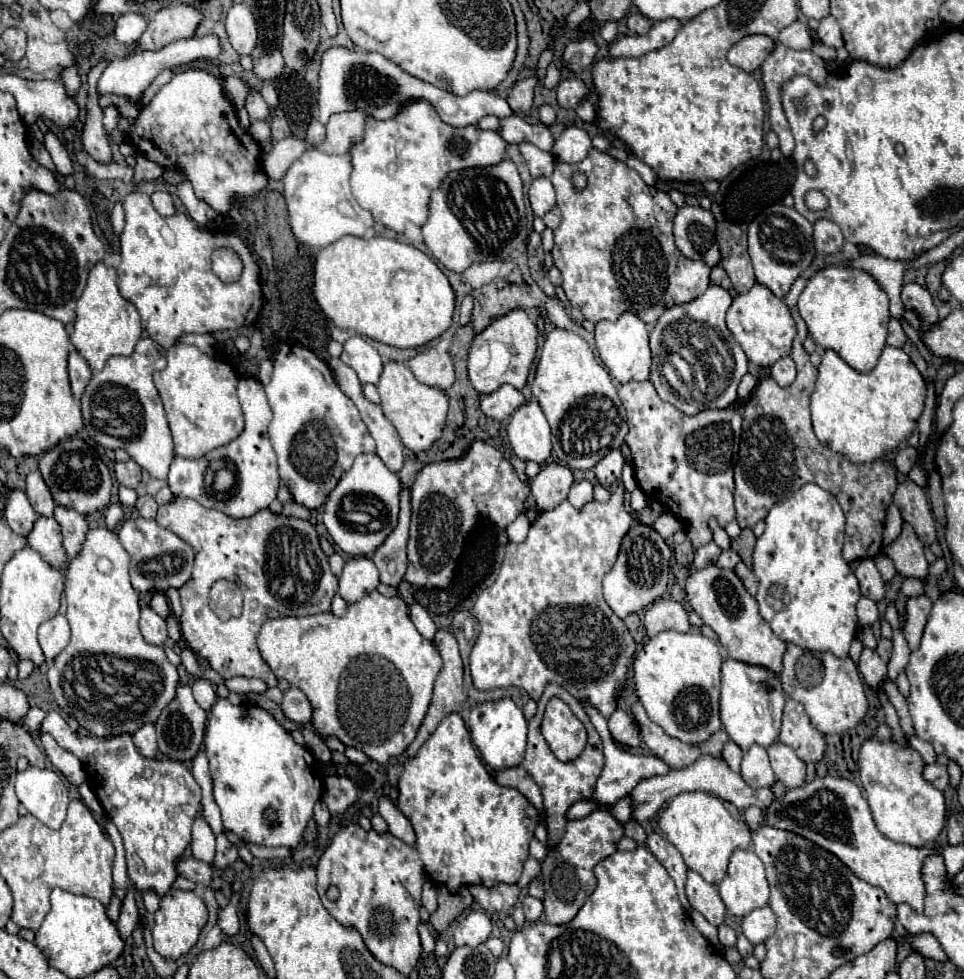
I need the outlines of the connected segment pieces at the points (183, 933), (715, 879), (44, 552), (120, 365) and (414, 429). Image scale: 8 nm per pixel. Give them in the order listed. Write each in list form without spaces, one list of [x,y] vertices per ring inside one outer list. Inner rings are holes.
[[[171,888],[163,900],[161,900],[161,908],[155,912],[155,924],[153,924],[153,948],[169,960],[177,960],[183,954],[187,954],[191,950],[191,946],[195,946],[201,928],[207,922],[207,908],[203,904],[203,900],[199,896],[195,896],[195,892],[189,890],[175,890]]]
[[[707,792],[677,794],[659,820],[661,832],[681,852],[689,870],[699,872],[709,884],[719,884],[727,874],[727,864],[737,848],[749,848],[751,832],[745,822],[733,818],[723,800]]]
[[[39,516],[31,534],[27,536],[27,544],[41,554],[41,558],[55,570],[67,570],[69,556],[63,548],[61,526],[55,518]]]
[[[141,338],[135,346],[135,352],[131,356],[111,356],[105,362],[105,368],[101,372],[95,372],[93,378],[87,384],[87,390],[81,398],[81,412],[85,420],[87,434],[103,448],[117,450],[123,448],[135,460],[143,470],[147,470],[153,478],[167,478],[169,464],[175,456],[173,452],[173,436],[165,418],[165,410],[159,398],[159,392],[153,384],[153,372],[165,368],[165,350],[151,338]]]
[[[403,362],[385,364],[377,390],[381,394],[383,414],[397,428],[405,448],[409,448],[411,452],[427,452],[441,438],[449,410],[449,400],[443,390],[417,382],[409,366]]]

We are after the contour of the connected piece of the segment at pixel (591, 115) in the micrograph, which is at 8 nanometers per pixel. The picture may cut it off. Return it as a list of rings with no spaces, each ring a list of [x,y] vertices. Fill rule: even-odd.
[[[589,100],[581,102],[579,108],[577,108],[577,116],[579,116],[581,120],[585,120],[585,122],[593,122],[593,120],[595,120],[595,108],[593,108],[593,104],[591,104]]]

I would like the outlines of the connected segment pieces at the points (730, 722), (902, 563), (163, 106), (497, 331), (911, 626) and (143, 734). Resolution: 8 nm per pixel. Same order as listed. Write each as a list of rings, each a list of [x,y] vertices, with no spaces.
[[[731,658],[723,662],[721,672],[721,722],[729,738],[743,750],[749,750],[753,744],[761,744],[765,748],[771,746],[779,736],[781,712],[785,704],[781,680],[761,666],[751,666]]]
[[[903,524],[903,532],[895,542],[881,550],[887,558],[893,560],[895,570],[905,578],[919,578],[925,580],[927,576],[927,560],[923,554],[923,542],[913,534],[913,526]]]
[[[195,68],[177,72],[171,82],[155,94],[151,104],[141,110],[135,124],[129,124],[125,118],[119,120],[119,128],[131,138],[139,152],[165,168],[183,168],[195,194],[219,214],[229,210],[231,196],[251,196],[267,188],[267,176],[259,168],[259,144],[249,140],[249,148],[245,148],[245,132],[239,128],[237,136],[231,130],[227,116],[235,116],[235,108],[225,98],[223,82],[223,78],[215,78]]]
[[[511,310],[509,314],[493,320],[489,328],[485,328],[481,334],[477,334],[473,338],[471,350],[469,350],[469,362],[467,362],[469,380],[471,380],[473,388],[477,390],[477,394],[491,394],[503,384],[511,384],[515,388],[523,388],[525,382],[527,382],[529,370],[531,370],[535,352],[537,352],[537,328],[535,328],[535,324],[527,318],[527,314],[523,310]]]
[[[925,594],[907,600],[907,620],[905,620],[905,626],[903,626],[903,634],[905,634],[911,650],[917,650],[917,646],[921,642],[931,606],[933,604]]]
[[[145,724],[133,734],[133,742],[139,750],[141,756],[145,758],[155,758],[157,756],[157,738],[155,738],[155,726]]]

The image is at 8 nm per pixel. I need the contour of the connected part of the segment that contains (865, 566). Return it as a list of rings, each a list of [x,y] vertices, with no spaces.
[[[863,558],[859,560],[859,566],[853,572],[859,580],[861,586],[861,594],[873,602],[879,602],[885,596],[885,584],[881,580],[881,574],[875,566],[873,558]]]

